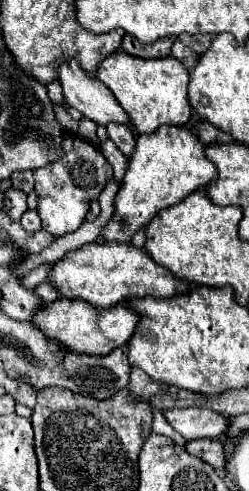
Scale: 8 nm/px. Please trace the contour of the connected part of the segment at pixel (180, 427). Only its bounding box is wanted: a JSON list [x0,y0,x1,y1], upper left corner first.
[165,408,229,438]

